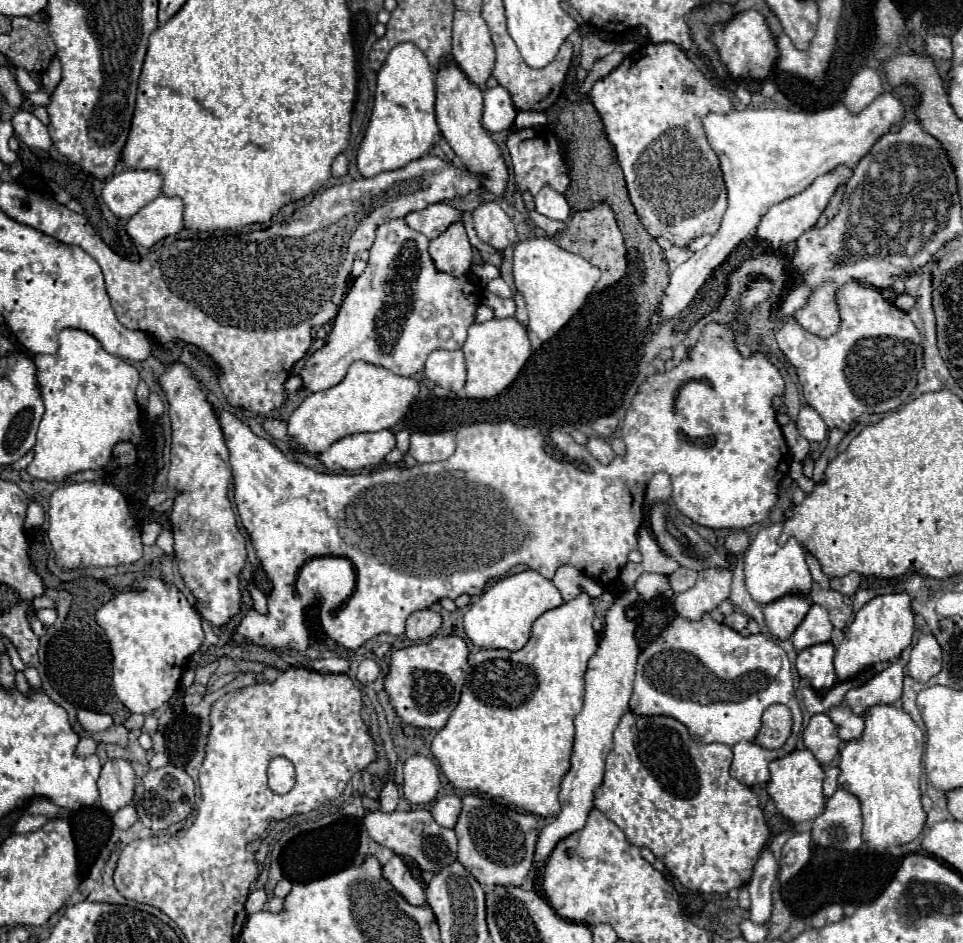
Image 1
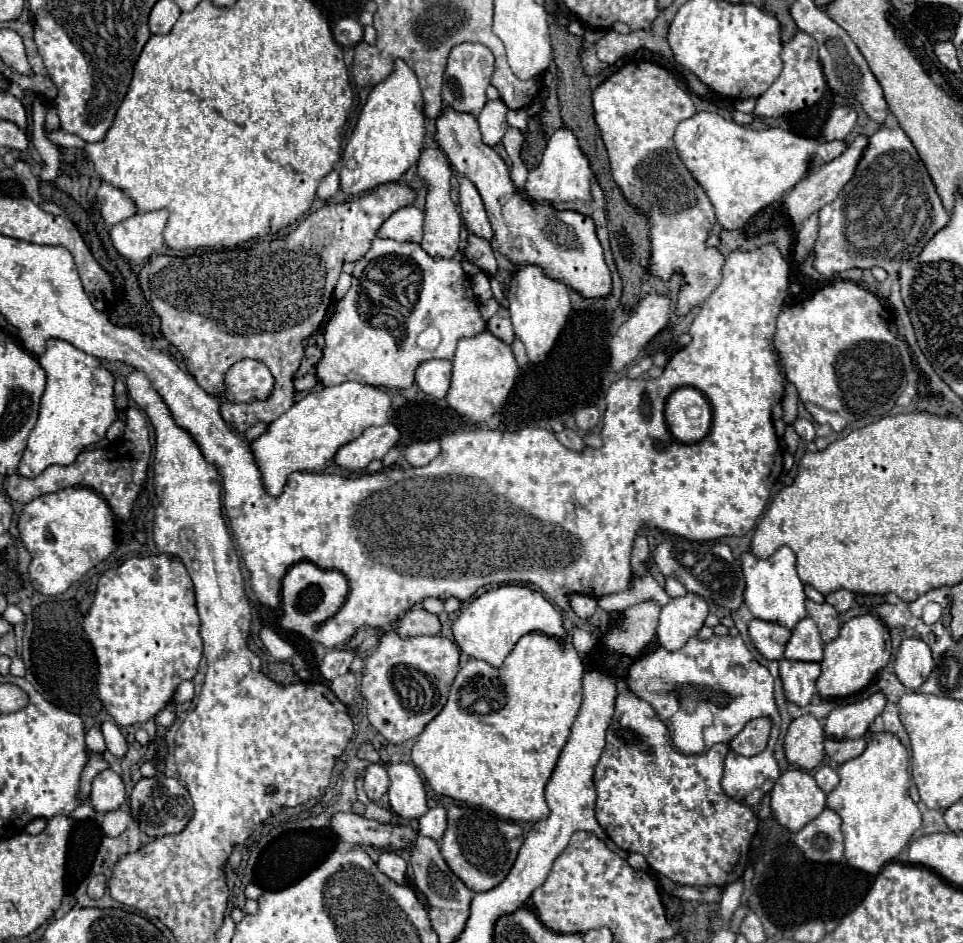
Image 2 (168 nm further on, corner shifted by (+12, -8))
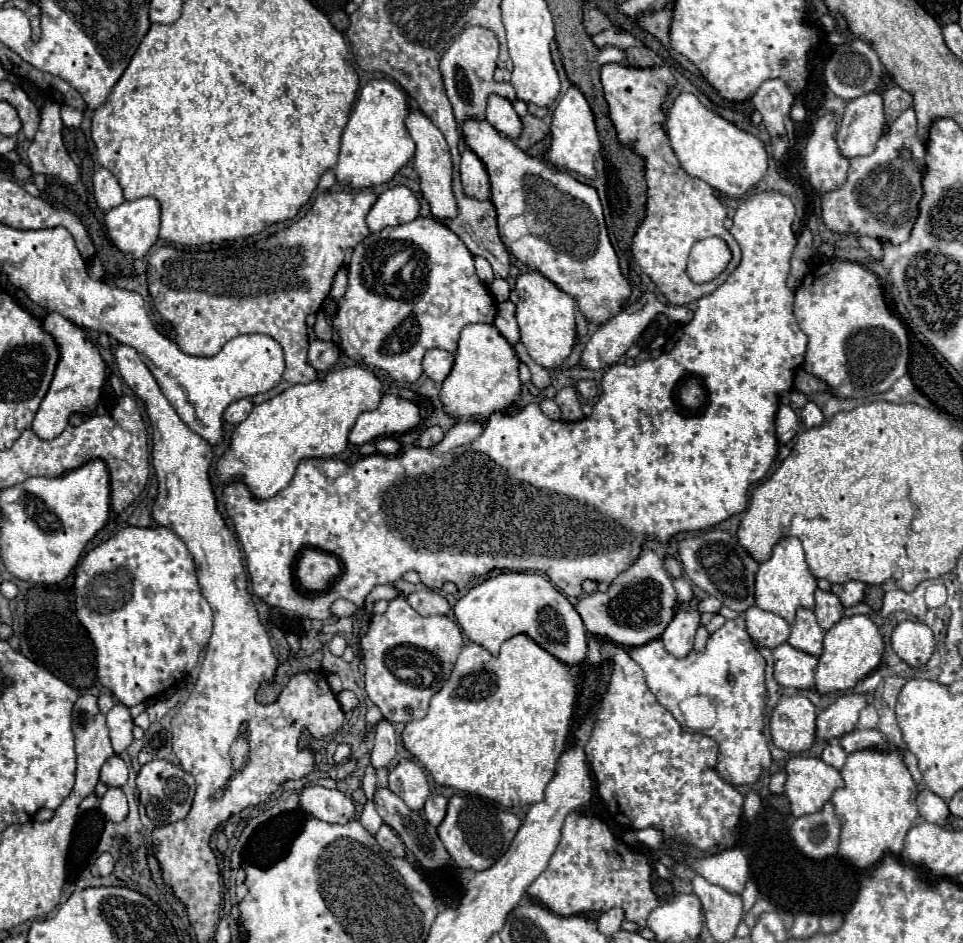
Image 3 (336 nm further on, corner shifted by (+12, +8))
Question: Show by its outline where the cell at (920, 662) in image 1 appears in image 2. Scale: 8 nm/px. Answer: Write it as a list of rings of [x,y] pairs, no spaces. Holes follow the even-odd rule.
[[[906,638],[896,654],[894,660],[894,672],[898,680],[910,688],[918,690],[922,682],[930,676],[934,668],[930,648],[920,638]]]

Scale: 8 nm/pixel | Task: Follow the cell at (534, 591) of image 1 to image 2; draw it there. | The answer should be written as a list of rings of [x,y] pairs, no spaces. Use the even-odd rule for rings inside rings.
[[[516,584],[498,586],[494,590],[484,592],[474,602],[470,602],[470,606],[452,624],[454,640],[460,646],[460,650],[492,666],[502,666],[504,658],[512,652],[514,644],[532,630],[538,630],[550,636],[566,634],[560,612],[538,590],[530,586],[516,586]]]

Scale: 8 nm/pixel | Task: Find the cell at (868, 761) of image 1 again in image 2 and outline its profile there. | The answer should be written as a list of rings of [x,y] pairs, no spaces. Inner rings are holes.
[[[878,732],[866,738],[866,750],[836,768],[840,776],[840,784],[828,794],[828,806],[842,818],[842,834],[844,834],[844,856],[852,868],[858,868],[866,874],[878,874],[884,864],[894,860],[902,848],[910,842],[912,834],[922,826],[920,810],[908,796],[910,774],[908,774],[908,750],[900,742],[900,738],[892,732]]]

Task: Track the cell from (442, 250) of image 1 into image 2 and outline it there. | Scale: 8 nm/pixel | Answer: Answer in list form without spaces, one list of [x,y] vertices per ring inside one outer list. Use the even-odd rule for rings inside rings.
[[[440,148],[422,150],[420,162],[418,162],[418,174],[428,184],[428,196],[426,196],[426,222],[424,222],[424,240],[420,246],[432,256],[432,258],[454,258],[458,254],[458,236],[460,236],[460,216],[450,200],[450,164]]]

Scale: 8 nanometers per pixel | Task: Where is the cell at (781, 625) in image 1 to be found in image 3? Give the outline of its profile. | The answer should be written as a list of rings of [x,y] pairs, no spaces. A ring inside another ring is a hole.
[[[758,606],[748,608],[744,620],[746,620],[746,632],[752,638],[752,642],[766,646],[770,650],[784,644],[790,636],[790,626],[784,618],[780,618],[774,612],[760,610]]]

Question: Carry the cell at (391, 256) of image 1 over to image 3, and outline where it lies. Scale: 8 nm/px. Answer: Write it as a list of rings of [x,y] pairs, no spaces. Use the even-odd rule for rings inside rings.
[[[418,216],[414,222],[370,234],[354,248],[348,268],[348,292],[338,302],[338,314],[332,324],[340,334],[340,346],[348,358],[386,370],[398,382],[416,382],[422,374],[426,350],[442,348],[456,352],[462,328],[474,322],[492,324],[496,310],[496,300],[476,276],[474,256],[464,242],[442,222]]]

